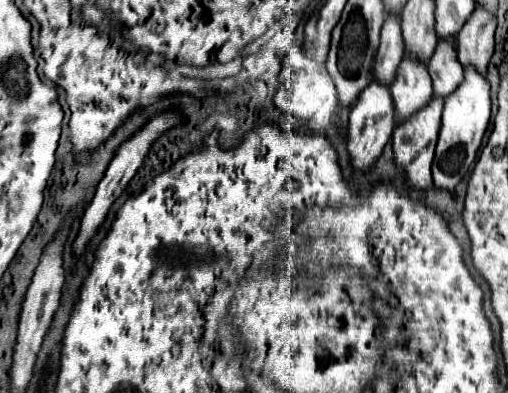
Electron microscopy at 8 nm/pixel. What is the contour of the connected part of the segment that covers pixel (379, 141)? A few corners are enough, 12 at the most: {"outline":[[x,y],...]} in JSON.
{"outline":[[373,79],[349,115],[355,169],[377,161],[395,129],[391,91]]}

